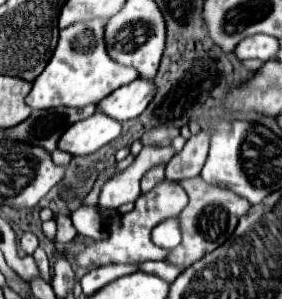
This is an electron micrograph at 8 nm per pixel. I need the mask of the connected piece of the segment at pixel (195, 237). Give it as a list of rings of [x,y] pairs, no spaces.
[[[200,176],[196,178],[188,178],[180,182],[182,188],[188,192],[190,202],[188,206],[182,210],[180,214],[180,224],[182,224],[182,242],[178,248],[174,248],[168,256],[168,260],[176,266],[184,266],[188,268],[192,262],[200,260],[204,254],[216,250],[220,244],[224,244],[230,234],[234,232],[238,218],[244,216],[250,210],[250,202],[240,198],[238,194],[234,194],[232,190],[226,188],[216,188],[216,186],[208,186],[204,180],[200,180]]]

